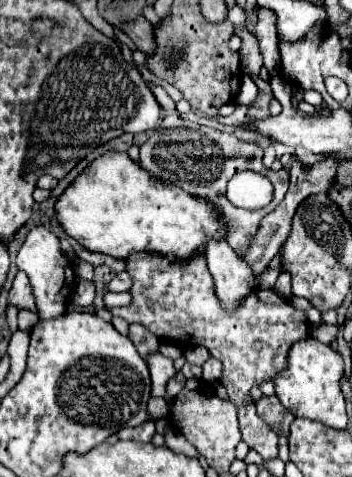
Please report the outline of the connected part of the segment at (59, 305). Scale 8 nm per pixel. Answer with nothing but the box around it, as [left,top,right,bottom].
[17,227,75,319]

